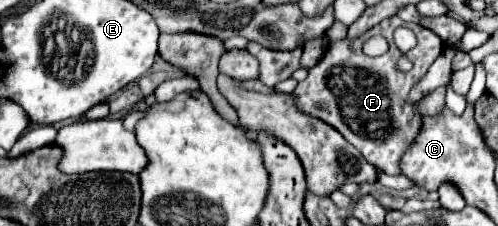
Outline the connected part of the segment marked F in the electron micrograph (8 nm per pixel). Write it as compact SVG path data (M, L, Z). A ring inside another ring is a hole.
M393 17L385 19L383 23L353 41L341 39L331 43L325 49L321 61L309 69L309 75L291 93L293 105L301 113L321 119L327 125L335 127L355 149L361 151L361 155L371 165L383 169L389 175L399 175L399 157L407 149L407 143L411 143L411 139L415 139L415 135L419 133L421 113L417 111L417 105L407 105L409 89L425 75L429 65L437 59L437 53L441 53L441 39L435 37L433 31L427 31L425 27L419 27L415 23L405 25L417 35L417 45L407 53L413 63L413 69L409 73L399 73L395 69L401 51L395 47L393 41ZM373 35L383 35L389 41L389 51L381 57L367 57L361 51L361 45ZM319 101L327 103L325 111L315 107Z

